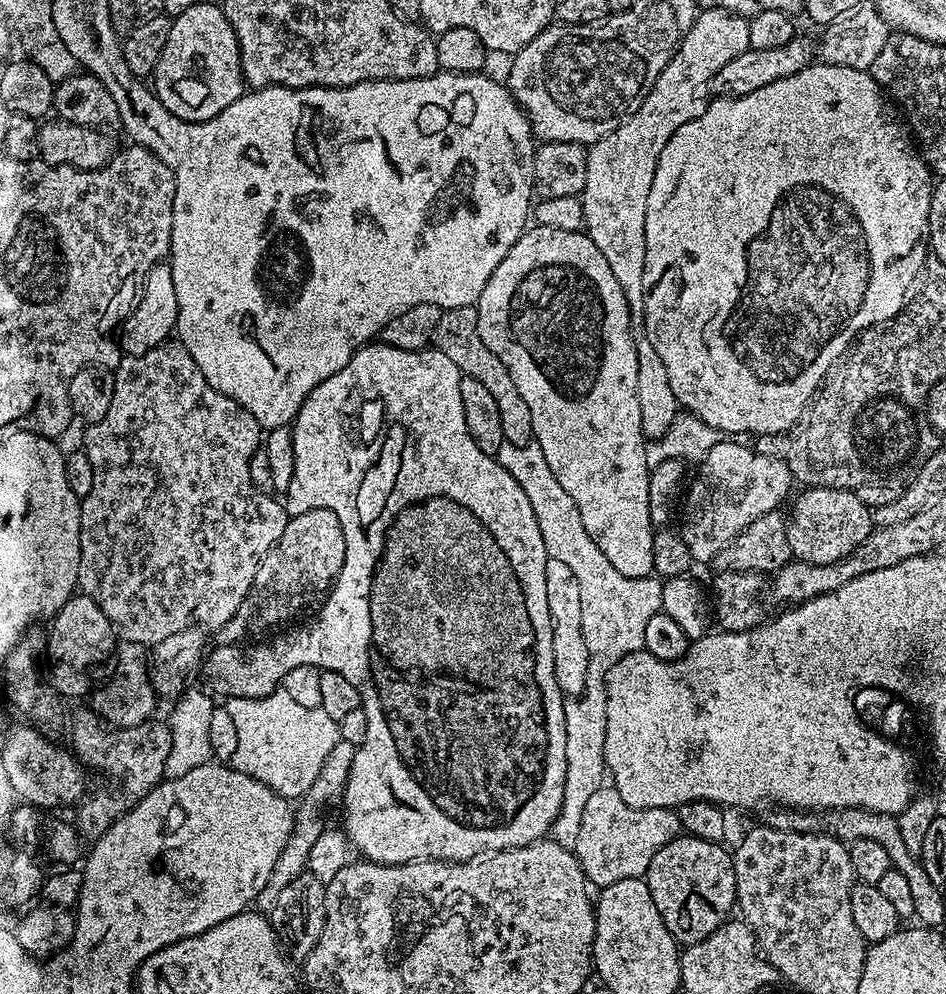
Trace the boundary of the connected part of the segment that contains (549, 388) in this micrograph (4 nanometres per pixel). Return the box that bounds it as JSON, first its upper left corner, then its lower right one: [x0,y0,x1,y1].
[475,226,654,578]

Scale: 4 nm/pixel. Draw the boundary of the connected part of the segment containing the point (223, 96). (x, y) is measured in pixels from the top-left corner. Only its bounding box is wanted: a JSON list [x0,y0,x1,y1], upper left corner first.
[154,2,246,122]

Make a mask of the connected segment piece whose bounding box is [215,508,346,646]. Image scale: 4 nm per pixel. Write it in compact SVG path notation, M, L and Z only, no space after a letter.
M329 508L291 515L281 538L267 552L238 610L232 612L216 634L215 643L241 645L242 636L285 627L304 610L319 605L335 583L345 562L345 534L338 516Z

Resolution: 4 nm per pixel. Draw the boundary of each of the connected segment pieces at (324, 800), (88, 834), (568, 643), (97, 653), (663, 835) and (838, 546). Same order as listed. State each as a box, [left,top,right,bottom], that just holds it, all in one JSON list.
[[255,740,357,912],[71,712,171,842],[542,558,588,697],[47,594,118,697],[574,786,681,888],[788,487,873,564]]

